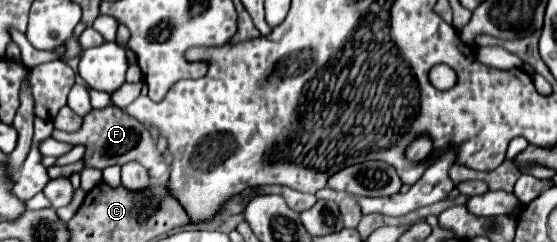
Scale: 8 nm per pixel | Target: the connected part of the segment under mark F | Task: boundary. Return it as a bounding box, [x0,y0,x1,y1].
[53,106,167,176]

